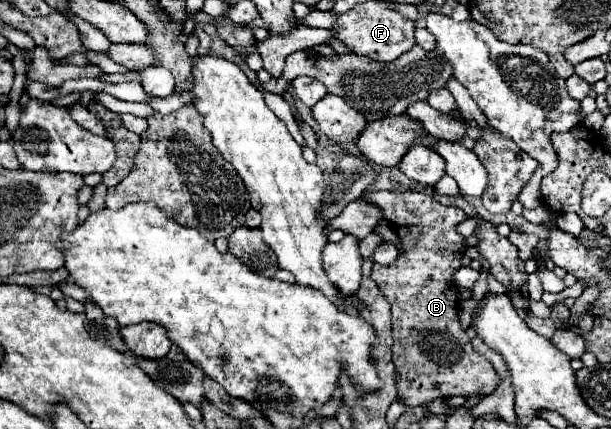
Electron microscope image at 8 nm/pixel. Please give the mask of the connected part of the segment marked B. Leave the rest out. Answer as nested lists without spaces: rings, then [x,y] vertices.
[[[376,191],[366,195],[364,201],[380,209],[402,245],[392,265],[372,267],[372,279],[392,305],[392,363],[398,371],[398,399],[406,407],[418,407],[440,395],[472,397],[492,393],[498,387],[498,375],[492,363],[474,351],[458,315],[460,301],[454,273],[460,269],[466,239],[458,235],[456,227],[468,215],[460,207],[446,207],[418,191]]]

